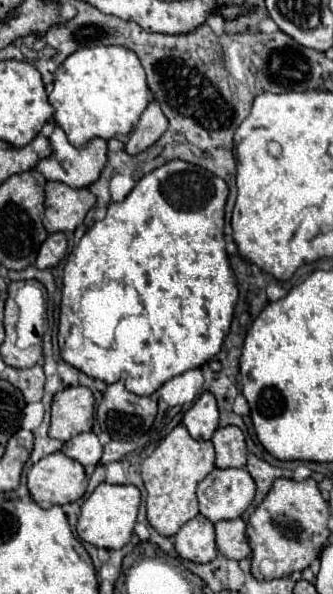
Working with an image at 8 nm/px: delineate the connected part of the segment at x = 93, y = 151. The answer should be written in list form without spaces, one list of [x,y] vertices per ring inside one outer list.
[[[55,128],[55,132],[49,136],[49,142],[53,146],[53,154],[45,160],[39,160],[39,164],[37,164],[37,170],[43,172],[43,176],[47,180],[57,180],[57,182],[63,182],[71,188],[87,188],[99,180],[99,176],[107,164],[107,140],[93,138],[87,144],[87,148],[79,150],[69,144],[69,140],[61,128]]]

